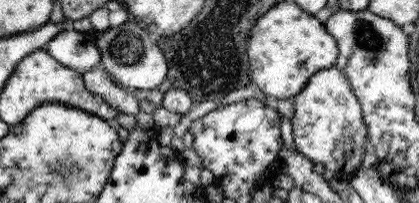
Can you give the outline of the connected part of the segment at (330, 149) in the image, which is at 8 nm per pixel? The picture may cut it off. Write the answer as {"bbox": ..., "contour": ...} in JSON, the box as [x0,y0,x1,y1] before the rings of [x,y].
{"bbox":[291,66,368,180],"contour":[[[335,66],[319,70],[307,80],[301,93],[291,99],[294,107],[291,127],[295,150],[313,165],[321,164],[333,176],[349,180],[360,168],[365,155],[365,139],[368,138],[359,102],[343,71]]]}

